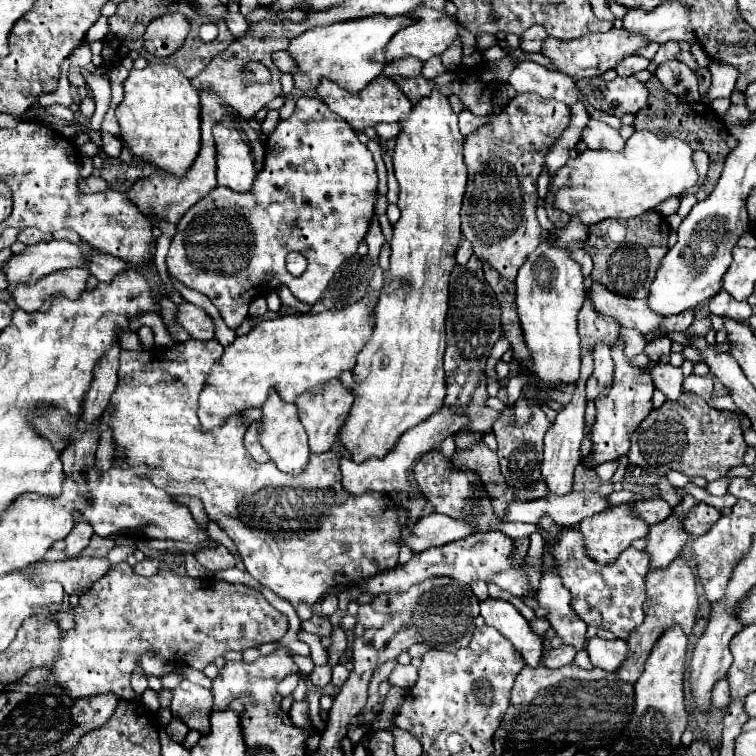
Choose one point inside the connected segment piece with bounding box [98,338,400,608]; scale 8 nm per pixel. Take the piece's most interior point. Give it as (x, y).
(297, 534)

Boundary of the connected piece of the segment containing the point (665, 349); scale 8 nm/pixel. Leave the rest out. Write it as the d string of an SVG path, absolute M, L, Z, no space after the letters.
M670 338L654 340L652 344L646 344L644 354L650 358L650 362L658 362L662 354L670 354Z

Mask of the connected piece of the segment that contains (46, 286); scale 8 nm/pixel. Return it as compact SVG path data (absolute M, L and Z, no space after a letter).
M88 268L52 272L40 278L36 284L30 284L30 286L20 284L14 290L14 302L24 312L46 312L56 294L62 294L70 300L80 298L80 294L86 290L88 276L90 276Z

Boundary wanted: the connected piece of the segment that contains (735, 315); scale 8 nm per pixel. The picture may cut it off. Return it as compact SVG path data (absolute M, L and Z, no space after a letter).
M718 292L710 302L708 302L708 308L712 314L716 316L726 316L726 318L732 318L732 320L740 320L740 322L746 322L750 316L752 316L752 308L750 304L744 300L744 302L738 302L734 300L728 292Z

